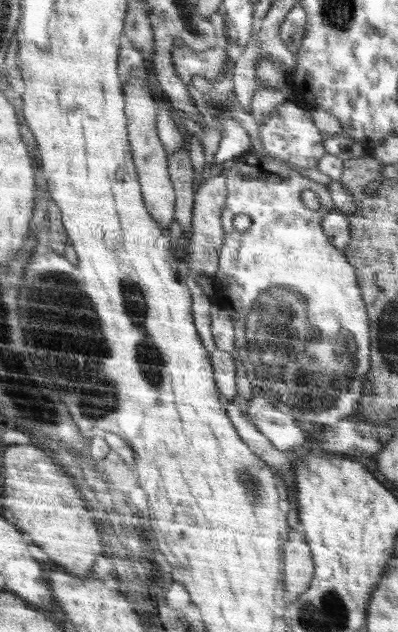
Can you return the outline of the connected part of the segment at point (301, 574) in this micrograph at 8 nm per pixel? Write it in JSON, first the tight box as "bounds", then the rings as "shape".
{"bounds":[286,530,316,597],"shape":[[[290,530],[290,542],[286,541],[286,590],[292,597],[305,593],[312,584],[316,563],[310,552],[309,542],[303,532]]]}

